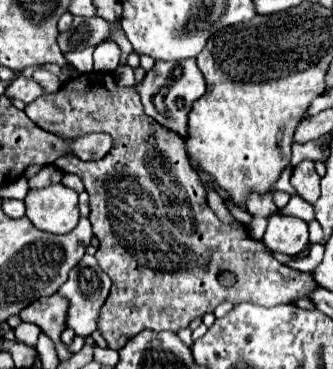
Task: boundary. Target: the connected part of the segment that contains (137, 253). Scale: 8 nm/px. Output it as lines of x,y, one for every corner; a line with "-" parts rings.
89,72
67,82
59,92
43,94
35,102
27,104
25,114
39,124
39,128
63,138
77,138
91,132
105,132
113,138
111,152
97,162
81,162
71,154
53,162
53,166
61,172
77,174
91,200
89,220
93,224
93,234
99,240
95,258
101,270
113,280
111,294
99,320
99,330
109,348
121,350
127,340
143,330
177,332
187,328
189,322
213,312
225,300
233,304
253,302
257,306
277,306
291,304
317,288
311,274
297,272
277,262
261,240
253,240
249,236
247,226
237,220
225,224
215,216
215,212
207,206
205,186
189,164
185,142
175,132
167,132
155,120
147,118
135,88
119,88
111,74

